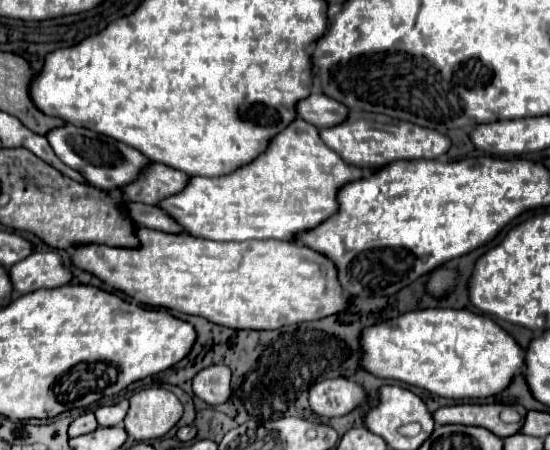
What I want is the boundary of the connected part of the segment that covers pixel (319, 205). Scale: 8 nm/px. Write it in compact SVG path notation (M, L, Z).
M301 117L277 133L267 149L257 155L251 163L241 165L231 171L231 175L223 177L191 177L187 185L165 199L161 199L155 207L163 209L173 221L179 221L179 227L195 237L211 239L211 241L249 241L249 239L291 239L293 233L311 229L325 221L329 215L337 211L335 193L347 181L359 179L361 169L343 163L343 159L331 151L317 135L317 127L303 121Z

